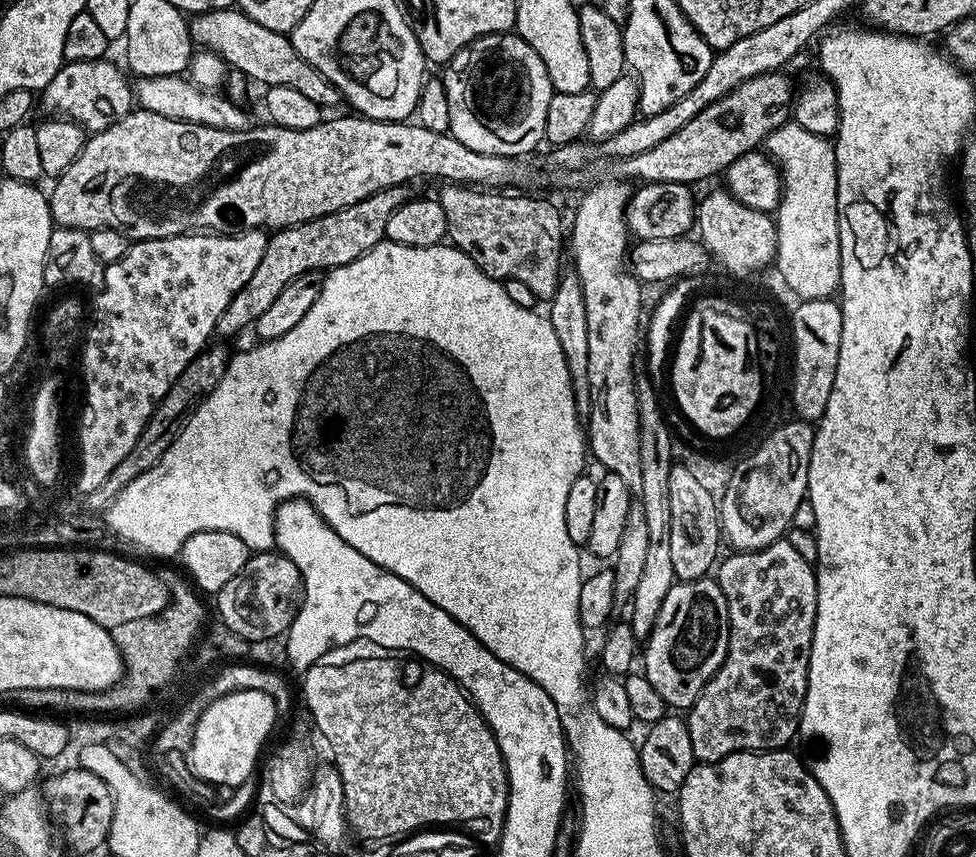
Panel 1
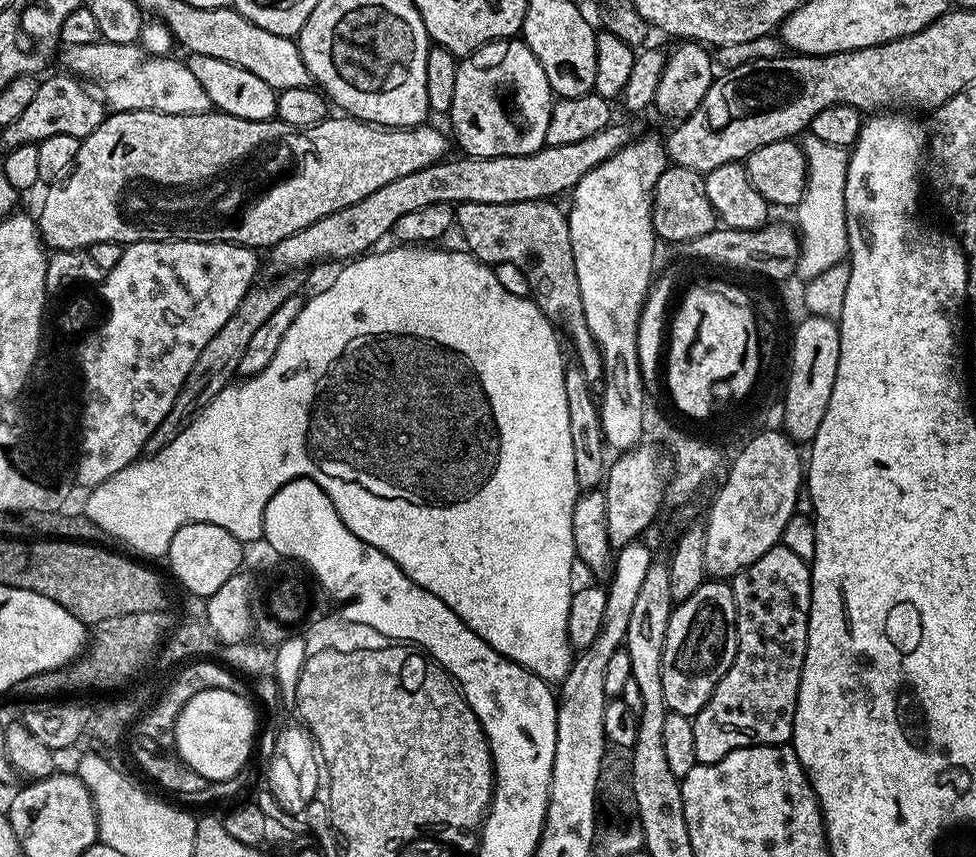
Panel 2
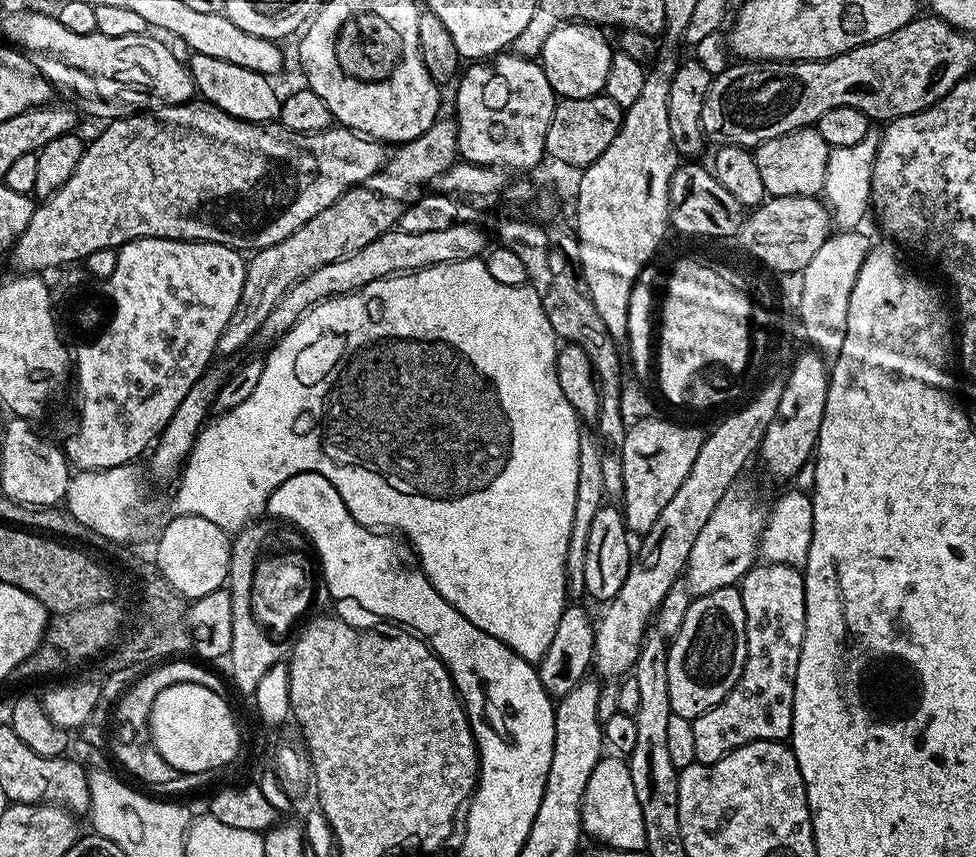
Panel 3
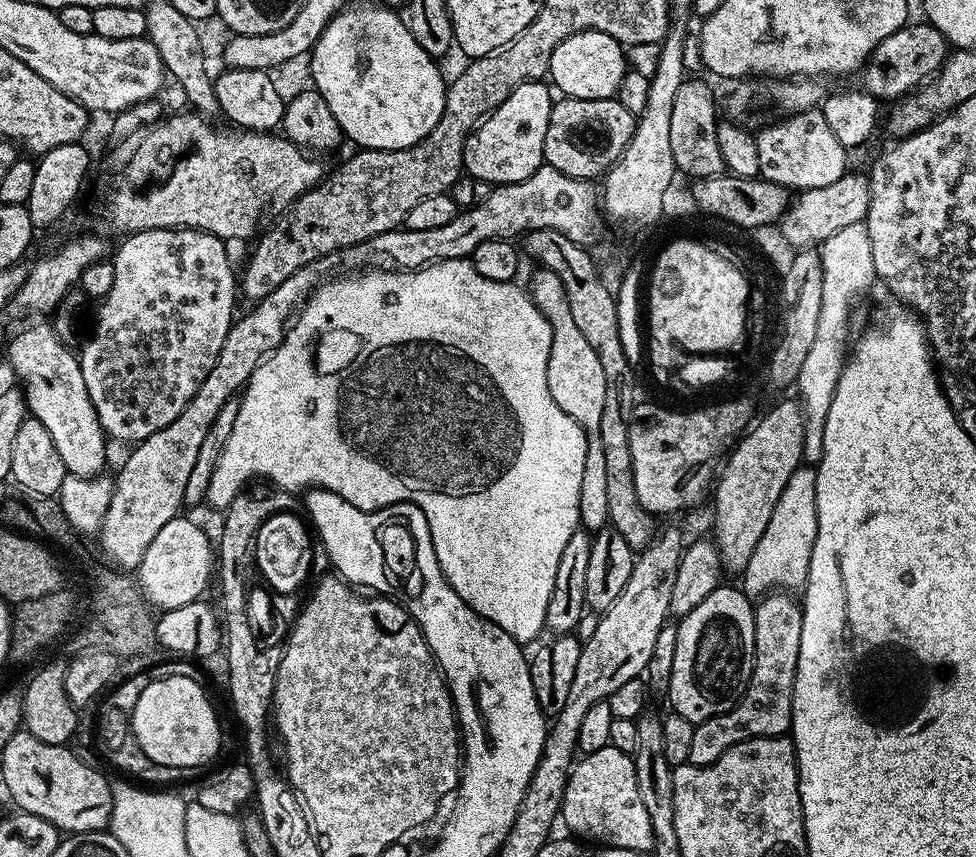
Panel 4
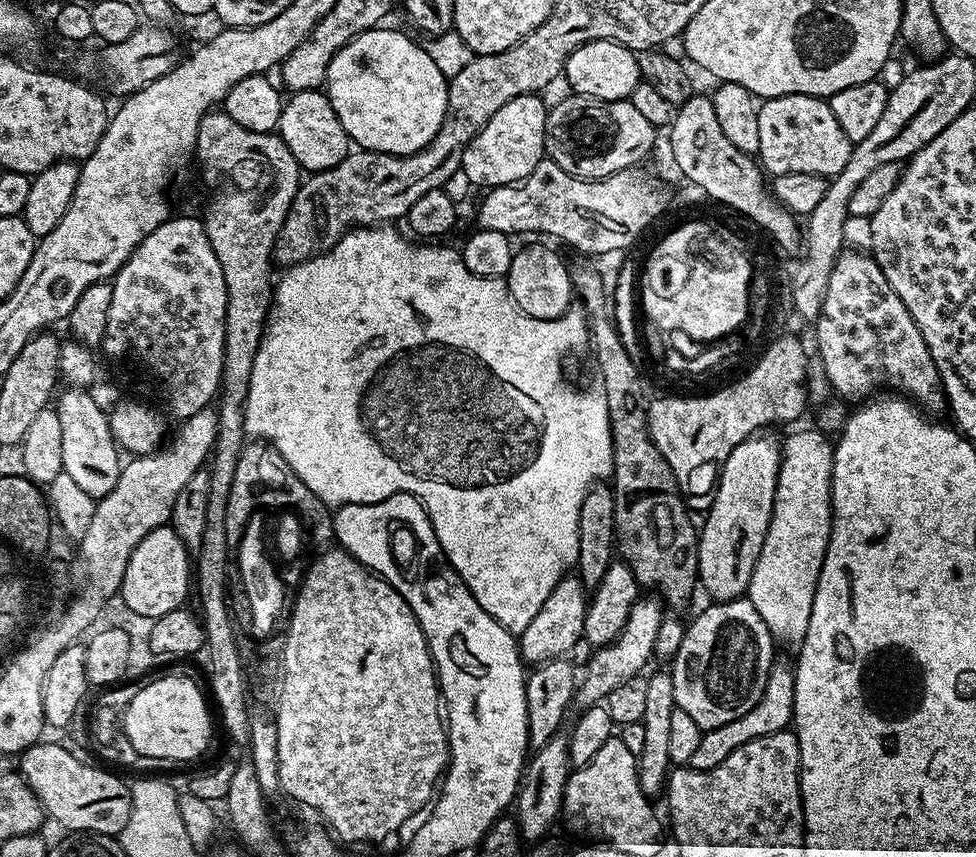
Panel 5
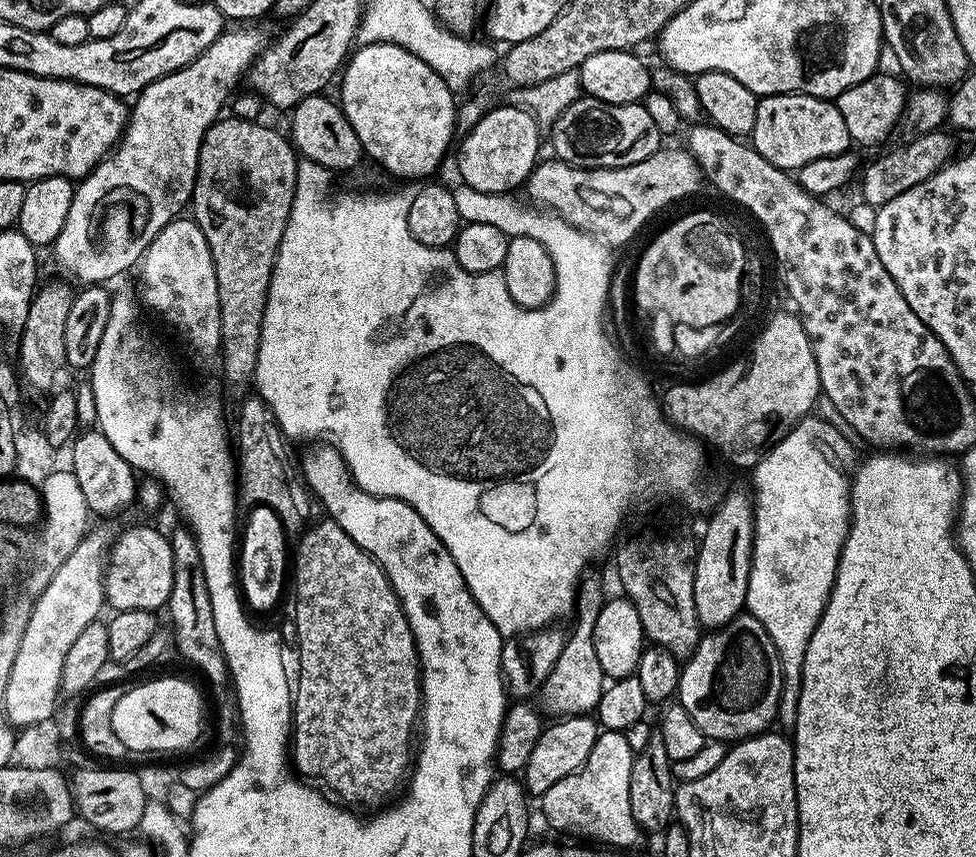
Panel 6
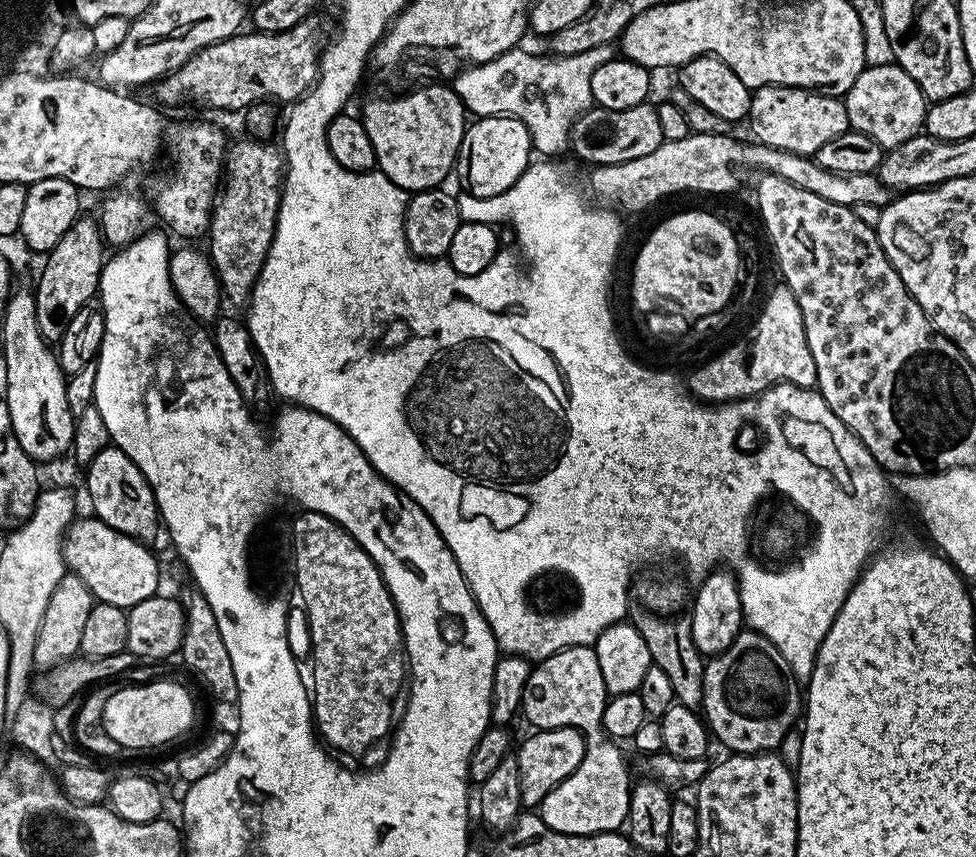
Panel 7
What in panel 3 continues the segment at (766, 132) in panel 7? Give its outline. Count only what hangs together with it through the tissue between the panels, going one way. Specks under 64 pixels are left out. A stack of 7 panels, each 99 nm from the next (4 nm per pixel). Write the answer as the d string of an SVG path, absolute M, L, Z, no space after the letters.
M814 126L799 128L790 134L770 138L756 145L754 155L758 162L758 174L762 174L762 186L769 197L814 196L819 197L826 182L826 162L830 149L826 138L818 134Z

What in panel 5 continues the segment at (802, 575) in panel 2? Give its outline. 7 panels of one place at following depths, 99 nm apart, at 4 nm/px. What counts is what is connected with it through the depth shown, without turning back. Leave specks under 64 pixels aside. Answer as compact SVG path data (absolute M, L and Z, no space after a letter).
M773 663L764 696L758 702L758 706L754 706L754 710L750 710L750 714L742 714L742 718L734 718L734 722L726 722L726 726L707 729L702 742L698 742L694 755L690 757L687 767L691 768L693 772L714 770L714 766L726 762L726 758L730 758L730 754L734 754L734 750L738 750L738 746L746 746L746 742L750 742L754 738L766 738L766 734L778 734L785 731L792 724L795 681L796 674L791 663Z

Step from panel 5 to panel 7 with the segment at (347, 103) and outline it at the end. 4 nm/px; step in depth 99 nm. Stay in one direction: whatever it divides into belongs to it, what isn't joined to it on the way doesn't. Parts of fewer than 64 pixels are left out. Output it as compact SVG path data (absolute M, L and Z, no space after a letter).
M436 82L440 84L428 84L425 88L420 88L417 92L408 92L405 96L396 96L393 100L372 100L365 106L364 112L362 111L362 119L366 126L366 134L370 134L370 142L374 142L374 154L376 155L376 168L384 173L386 178L390 178L390 182L397 184L399 188L403 188L405 192L409 194L415 194L418 192L424 192L427 188L439 188L445 182L451 172L458 164L458 157L460 154L460 147L462 146L462 138L464 137L464 130L466 127L466 109L464 103L458 98L455 87L446 85L444 82Z

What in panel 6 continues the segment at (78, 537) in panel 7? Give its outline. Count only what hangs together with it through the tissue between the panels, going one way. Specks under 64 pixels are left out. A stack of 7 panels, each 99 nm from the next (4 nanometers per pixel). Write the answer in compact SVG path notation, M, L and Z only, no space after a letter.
M128 528L113 539L104 573L104 599L116 612L163 609L173 582L172 541L165 533L163 536L156 528Z

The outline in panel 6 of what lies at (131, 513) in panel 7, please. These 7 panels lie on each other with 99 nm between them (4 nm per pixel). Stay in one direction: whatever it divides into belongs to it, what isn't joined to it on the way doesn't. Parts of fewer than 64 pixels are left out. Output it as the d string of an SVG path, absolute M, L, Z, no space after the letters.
M81 431L71 441L70 447L73 454L71 472L78 478L78 486L82 486L82 495L88 503L89 513L112 516L134 504L138 496L137 473L126 462L126 458L122 458L122 454L118 454L118 450L110 446L110 442L100 431Z

